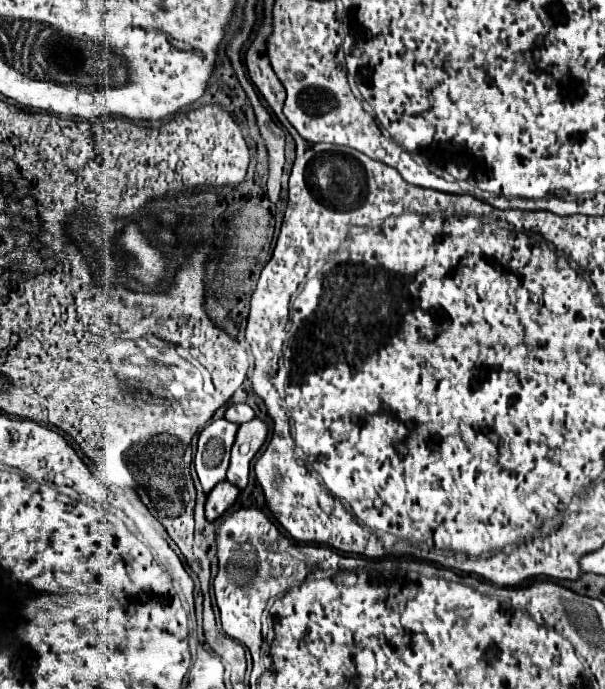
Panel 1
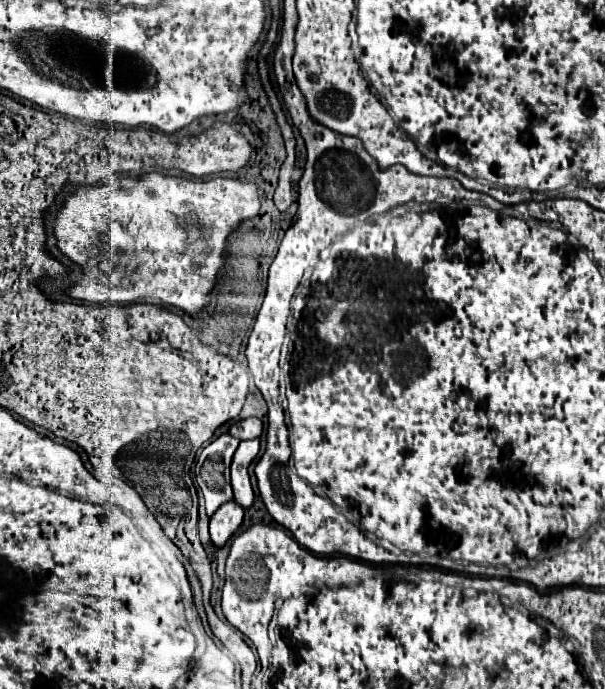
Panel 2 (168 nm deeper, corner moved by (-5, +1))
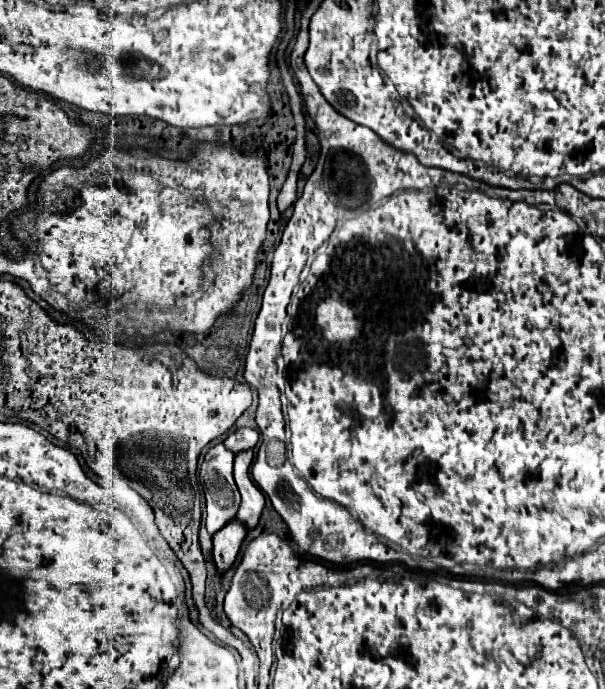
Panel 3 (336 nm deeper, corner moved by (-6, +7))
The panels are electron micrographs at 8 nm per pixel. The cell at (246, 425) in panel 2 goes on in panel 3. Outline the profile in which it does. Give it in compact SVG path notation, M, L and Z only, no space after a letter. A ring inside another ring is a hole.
M238 428L234 432L228 434L228 438L224 440L224 446L234 452L234 454L240 454L244 450L252 450L258 442L258 432L252 430L252 428Z

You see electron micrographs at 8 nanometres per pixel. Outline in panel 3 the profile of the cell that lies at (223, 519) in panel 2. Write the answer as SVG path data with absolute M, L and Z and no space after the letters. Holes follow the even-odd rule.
M238 520L232 522L232 526L224 526L224 530L220 530L220 534L216 534L216 538L214 538L214 562L216 562L218 574L224 574L232 568L232 564L240 552L244 536L246 536L246 528Z

